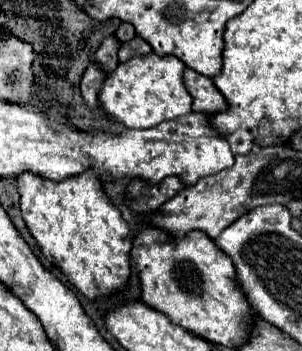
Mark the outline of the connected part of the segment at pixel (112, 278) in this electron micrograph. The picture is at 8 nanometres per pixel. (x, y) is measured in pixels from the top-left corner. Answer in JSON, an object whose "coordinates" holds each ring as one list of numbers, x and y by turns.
{"coordinates":[[24,172,18,176,18,194,22,218,44,256,52,260,86,298,106,296,128,282,132,248,130,228,104,192,100,180,84,172,70,180,52,182,34,176,34,172]]}

